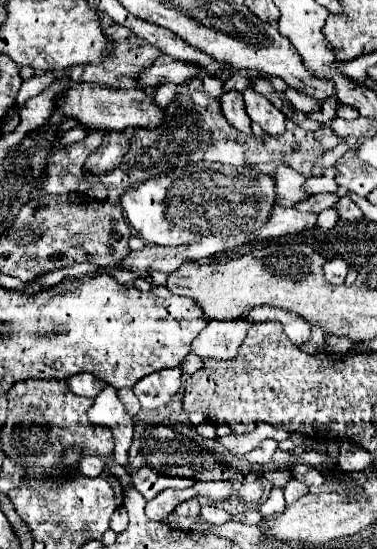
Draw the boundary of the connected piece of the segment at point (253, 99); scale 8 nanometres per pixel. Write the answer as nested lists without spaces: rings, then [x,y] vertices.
[[[244,90],[244,102],[246,102],[246,114],[252,122],[260,124],[260,128],[268,136],[280,136],[286,132],[286,116],[272,106],[270,100],[262,98],[262,94],[256,94],[254,90]]]

